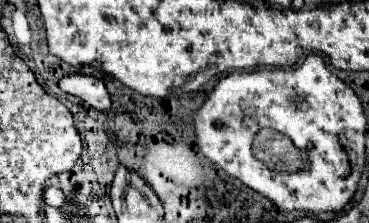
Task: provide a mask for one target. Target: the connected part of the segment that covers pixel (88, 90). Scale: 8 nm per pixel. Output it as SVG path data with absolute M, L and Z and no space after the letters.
M69 74L59 80L59 88L67 94L79 96L83 102L87 102L95 110L109 110L111 106L111 98L105 84L95 76Z

